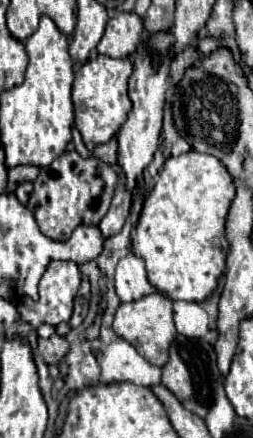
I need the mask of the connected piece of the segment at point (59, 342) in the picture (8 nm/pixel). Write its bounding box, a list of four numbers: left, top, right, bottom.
[38,333,70,365]

